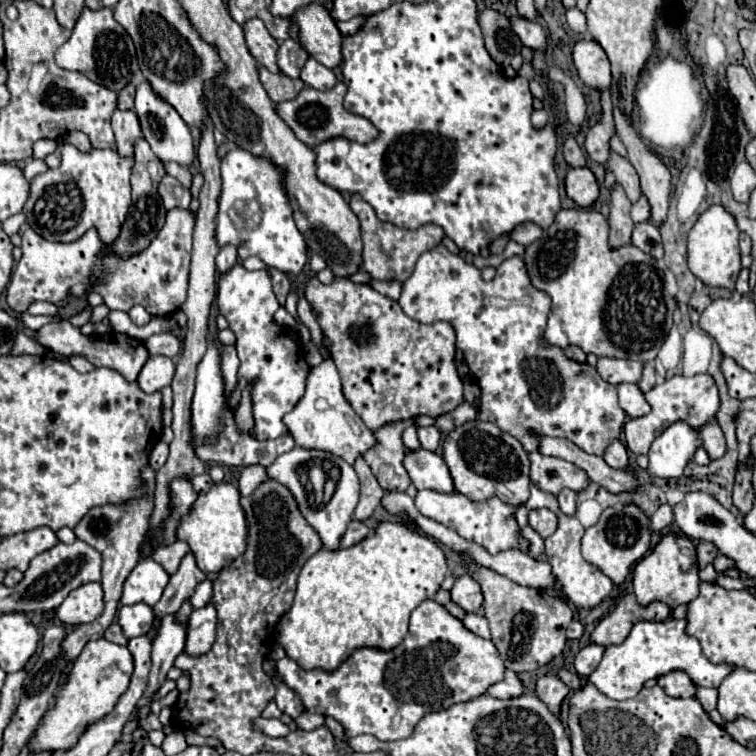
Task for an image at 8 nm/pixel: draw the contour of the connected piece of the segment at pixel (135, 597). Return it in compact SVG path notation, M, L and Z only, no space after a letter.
M139 560L123 584L121 604L131 606L137 602L145 602L149 606L155 606L167 582L169 574L157 562Z

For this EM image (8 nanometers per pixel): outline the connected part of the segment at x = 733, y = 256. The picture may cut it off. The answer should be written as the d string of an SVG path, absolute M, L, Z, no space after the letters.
M713 204L709 206L695 226L689 232L687 240L687 260L691 272L701 278L705 284L715 288L735 288L735 280L741 272L741 254L739 254L739 226L735 222L735 216L731 216L723 206Z

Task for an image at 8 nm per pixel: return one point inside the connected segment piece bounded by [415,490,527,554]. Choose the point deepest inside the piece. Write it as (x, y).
(488, 523)

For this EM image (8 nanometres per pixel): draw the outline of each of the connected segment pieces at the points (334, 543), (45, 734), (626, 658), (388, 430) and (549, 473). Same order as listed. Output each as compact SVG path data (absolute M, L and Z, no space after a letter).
M295 446L291 452L281 454L269 466L269 476L279 484L287 486L303 518L319 534L323 548L337 550L347 524L353 520L353 510L359 500L359 480L353 466L345 464L345 460L329 452L305 450L301 446Z
M105 638L87 642L83 652L73 662L73 668L67 674L65 682L57 690L53 706L45 712L33 736L29 738L27 742L29 752L57 752L73 748L87 726L99 722L115 708L121 694L127 692L131 674L133 674L133 656L127 646L113 644Z
M669 618L665 622L637 622L623 644L605 648L603 660L597 670L587 678L593 686L597 686L603 694L613 700L627 700L637 696L643 684L651 678L659 678L673 670L685 672L697 686L717 688L721 680L735 668L727 662L713 664L705 658L699 640L685 632L687 620Z
M415 419L393 422L385 424L385 428L379 428L375 432L377 448L371 448L365 454L365 462L383 490L405 492L411 484L411 478L403 466L405 446L401 442L401 434L405 428L414 424Z
M539 452L529 454L531 460L531 482L537 484L543 492L557 496L563 488L581 492L589 486L589 476L583 468L557 460L553 456L541 456Z

